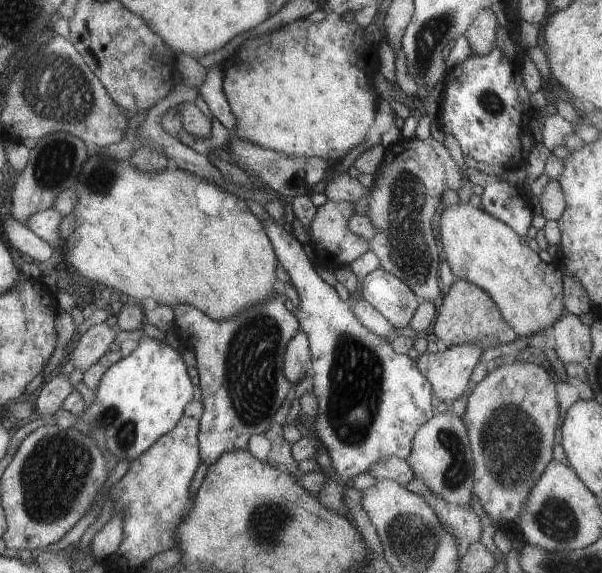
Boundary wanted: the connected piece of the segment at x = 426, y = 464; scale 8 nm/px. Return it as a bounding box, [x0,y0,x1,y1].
[406,406,475,506]

